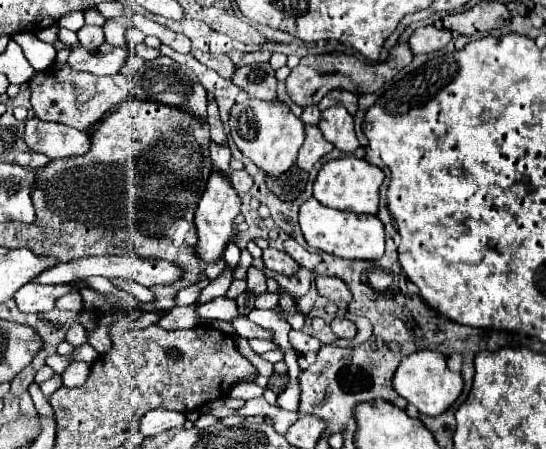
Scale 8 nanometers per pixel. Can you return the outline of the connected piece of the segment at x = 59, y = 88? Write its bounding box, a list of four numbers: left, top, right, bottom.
[30,64,132,130]

